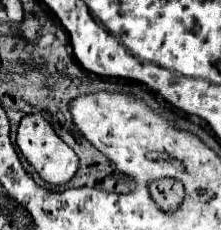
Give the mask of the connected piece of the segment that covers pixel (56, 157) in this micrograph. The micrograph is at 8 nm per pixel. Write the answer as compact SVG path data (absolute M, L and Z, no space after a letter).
M28 113L28 115L22 117L22 121L18 125L16 143L18 143L20 151L22 151L22 155L28 159L28 163L48 183L62 185L62 183L66 183L68 179L74 177L74 173L78 169L78 157L76 157L76 153L56 135L54 127L40 113Z

